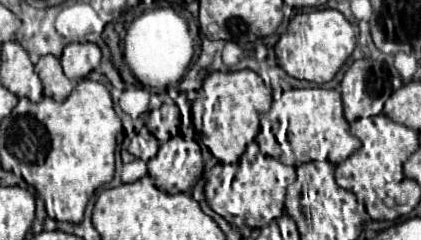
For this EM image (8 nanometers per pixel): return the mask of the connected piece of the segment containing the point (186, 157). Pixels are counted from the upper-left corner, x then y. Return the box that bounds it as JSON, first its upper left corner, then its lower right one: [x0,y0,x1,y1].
[147,136,203,194]

